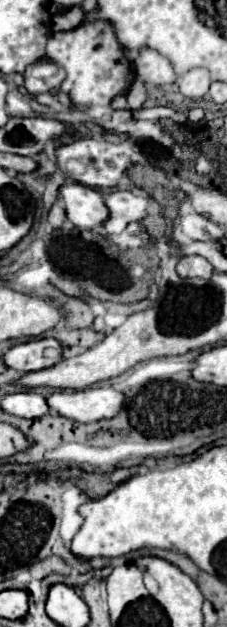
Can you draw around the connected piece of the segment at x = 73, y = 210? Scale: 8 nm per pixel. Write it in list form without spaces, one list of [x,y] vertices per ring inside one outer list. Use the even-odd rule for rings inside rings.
[[[78,183],[62,185],[60,197],[66,205],[68,221],[72,225],[76,225],[78,229],[98,231],[102,227],[102,221],[106,221],[106,217],[110,217],[104,197],[92,187],[78,185]]]

